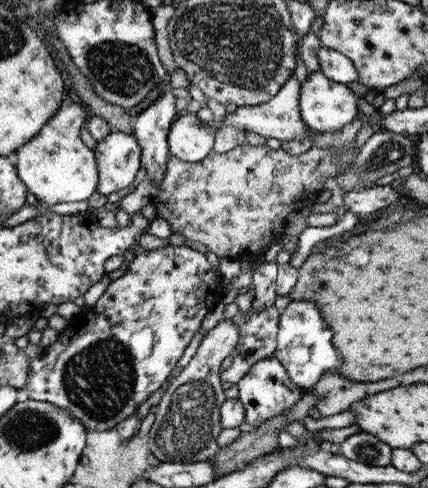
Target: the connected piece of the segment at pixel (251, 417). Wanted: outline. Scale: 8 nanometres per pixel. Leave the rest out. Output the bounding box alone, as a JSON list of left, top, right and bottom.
[237,355,304,428]

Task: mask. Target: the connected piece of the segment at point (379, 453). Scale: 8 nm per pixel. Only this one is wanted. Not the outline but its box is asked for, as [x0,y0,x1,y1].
[340,431,392,466]

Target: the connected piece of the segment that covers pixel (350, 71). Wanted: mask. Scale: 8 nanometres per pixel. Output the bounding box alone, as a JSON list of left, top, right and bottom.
[318,45,358,85]

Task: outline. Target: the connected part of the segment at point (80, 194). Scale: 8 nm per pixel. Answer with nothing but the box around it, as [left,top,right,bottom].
[14,93,99,206]

